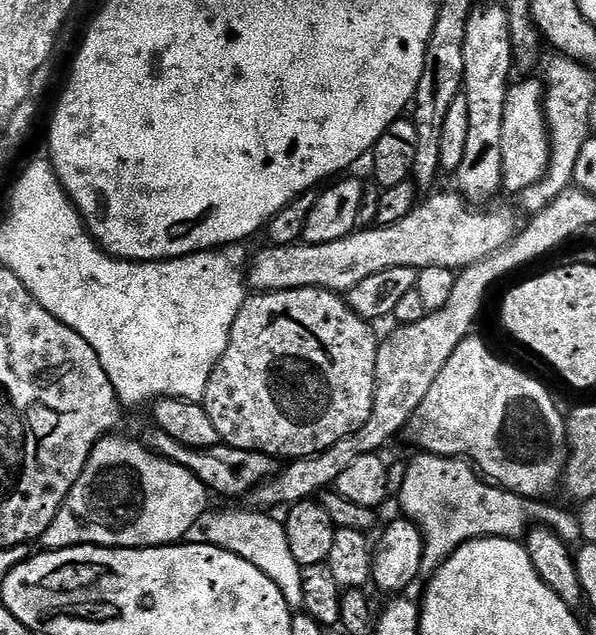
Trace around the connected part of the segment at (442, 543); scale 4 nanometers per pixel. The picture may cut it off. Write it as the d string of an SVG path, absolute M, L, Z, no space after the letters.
M417 452L417 456L409 463L400 489L398 505L407 520L414 522L420 529L424 543L420 560L420 574L429 578L436 573L437 567L451 555L458 546L464 545L474 538L510 537L518 539L529 528L532 517L533 502L500 486L486 482L473 469L473 466L461 458L436 457L432 453Z

